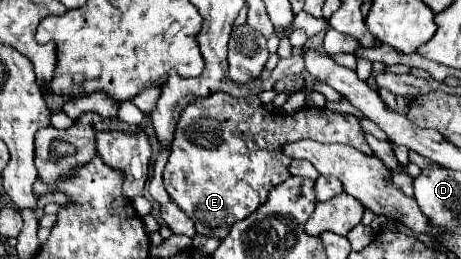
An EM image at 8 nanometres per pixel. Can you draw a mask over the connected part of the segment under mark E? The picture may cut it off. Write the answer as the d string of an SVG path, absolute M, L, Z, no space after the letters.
M225 92L199 98L181 112L171 154L163 170L165 190L195 222L197 234L223 240L233 222L255 212L265 204L269 190L291 176L287 170L291 158L283 154L281 146L303 138L325 144L343 142L365 154L373 154L359 120L351 114L313 106L305 106L293 114L273 114L263 108L257 96L233 98Z

